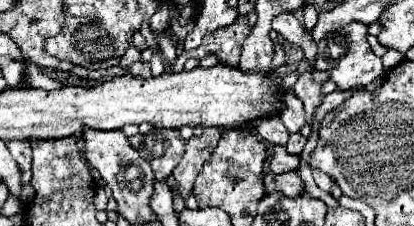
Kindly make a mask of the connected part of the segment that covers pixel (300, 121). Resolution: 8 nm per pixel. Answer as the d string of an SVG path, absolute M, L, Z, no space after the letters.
M289 92L289 96L285 96L285 110L281 112L281 120L289 132L299 132L305 126L303 102L291 92Z

